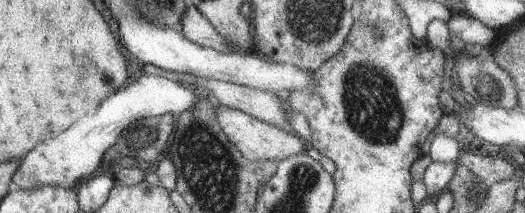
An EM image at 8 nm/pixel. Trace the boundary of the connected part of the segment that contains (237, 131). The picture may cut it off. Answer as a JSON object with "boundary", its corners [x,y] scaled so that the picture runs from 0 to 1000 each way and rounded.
{"boundary":[[[421,493],[411,512],[411,545],[417,549],[417,587],[432,634],[432,653],[448,681],[450,700],[472,746],[472,756],[528,756],[549,746],[556,728],[571,728],[585,704],[587,685],[577,671],[575,643],[547,606],[524,596],[522,587],[501,577],[499,563],[486,559],[484,545],[455,526]]]}

